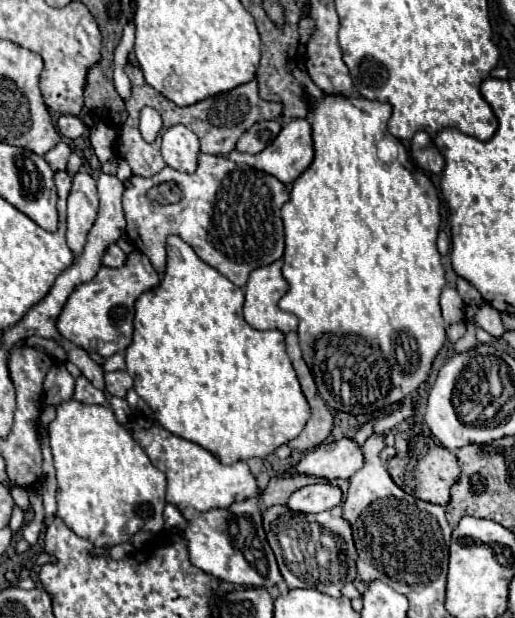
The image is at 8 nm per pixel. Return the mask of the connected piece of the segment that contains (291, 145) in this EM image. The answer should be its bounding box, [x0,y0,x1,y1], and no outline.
[227,118,315,184]

